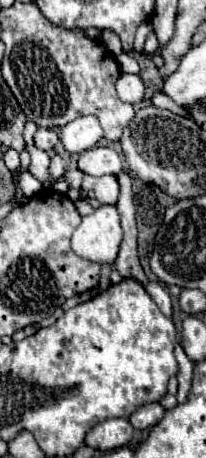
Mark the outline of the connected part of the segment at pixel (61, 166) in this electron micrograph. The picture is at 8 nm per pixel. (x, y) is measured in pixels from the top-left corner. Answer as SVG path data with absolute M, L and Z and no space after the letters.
M52 155L50 167L48 167L48 175L50 175L52 179L58 179L64 171L66 171L66 161L64 161L60 155Z

